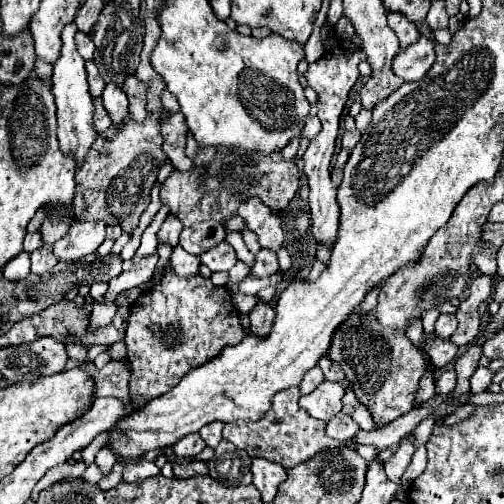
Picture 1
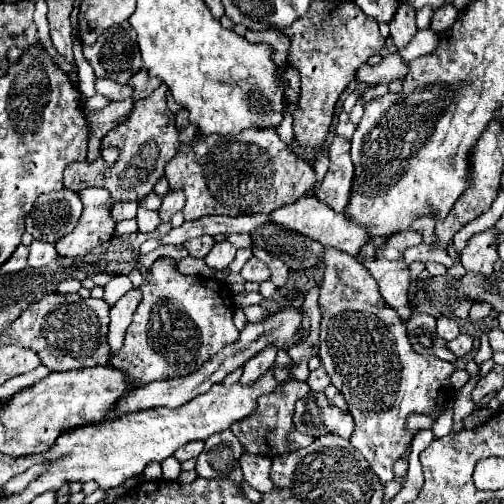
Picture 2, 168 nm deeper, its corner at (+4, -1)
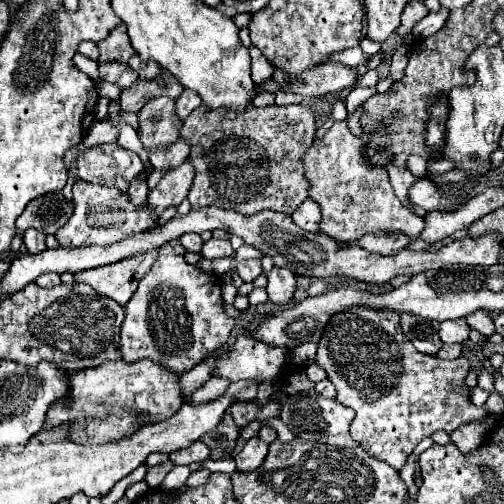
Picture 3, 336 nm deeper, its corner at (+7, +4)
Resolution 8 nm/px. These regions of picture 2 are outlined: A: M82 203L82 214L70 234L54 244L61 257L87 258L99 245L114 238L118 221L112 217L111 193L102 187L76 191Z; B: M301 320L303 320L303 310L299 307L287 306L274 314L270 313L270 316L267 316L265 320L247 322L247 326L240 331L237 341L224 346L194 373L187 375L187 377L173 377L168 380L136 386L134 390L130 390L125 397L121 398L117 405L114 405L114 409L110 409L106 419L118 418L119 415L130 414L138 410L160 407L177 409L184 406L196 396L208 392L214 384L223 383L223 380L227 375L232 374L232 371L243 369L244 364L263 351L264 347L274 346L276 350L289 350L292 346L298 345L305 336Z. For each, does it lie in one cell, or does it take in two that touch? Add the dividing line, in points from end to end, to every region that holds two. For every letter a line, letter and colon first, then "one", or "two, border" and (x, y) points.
A: one
B: one

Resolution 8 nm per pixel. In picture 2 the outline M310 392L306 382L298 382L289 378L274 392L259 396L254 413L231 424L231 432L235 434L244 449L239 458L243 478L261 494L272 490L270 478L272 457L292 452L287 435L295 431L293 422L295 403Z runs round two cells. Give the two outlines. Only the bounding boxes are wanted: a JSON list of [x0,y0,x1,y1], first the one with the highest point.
[[230,378,310,457],[239,452,272,494]]

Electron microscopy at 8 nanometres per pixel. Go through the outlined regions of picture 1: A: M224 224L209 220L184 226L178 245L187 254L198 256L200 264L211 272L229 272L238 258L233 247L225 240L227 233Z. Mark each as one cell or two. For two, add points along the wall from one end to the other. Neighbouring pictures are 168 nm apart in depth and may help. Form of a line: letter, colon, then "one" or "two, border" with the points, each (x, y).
A: two, border (224, 240), (211, 246), (198, 256)

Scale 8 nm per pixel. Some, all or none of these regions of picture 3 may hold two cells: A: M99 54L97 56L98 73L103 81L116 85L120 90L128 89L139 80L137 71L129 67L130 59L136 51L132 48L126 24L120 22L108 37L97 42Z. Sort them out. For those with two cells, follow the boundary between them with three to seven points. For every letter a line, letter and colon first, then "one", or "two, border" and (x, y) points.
A: two, border (126, 64), (113, 62), (98, 66)

